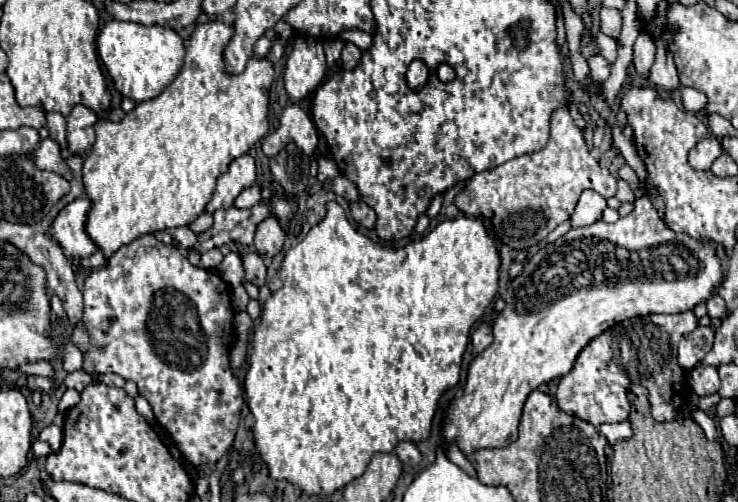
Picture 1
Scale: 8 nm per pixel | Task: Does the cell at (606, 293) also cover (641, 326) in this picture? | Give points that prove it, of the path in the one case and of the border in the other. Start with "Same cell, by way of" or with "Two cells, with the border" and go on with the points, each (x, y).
Two cells, with the border (584, 347), (610, 327), (626, 319), (653, 314), (676, 314), (692, 310)

